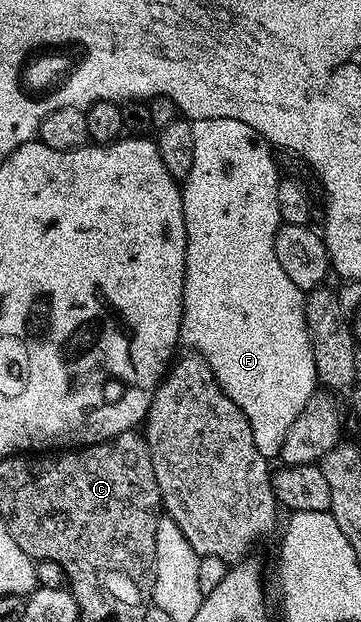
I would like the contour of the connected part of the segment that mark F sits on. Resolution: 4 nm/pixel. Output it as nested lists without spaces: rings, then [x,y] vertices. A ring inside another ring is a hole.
[[[231,115],[218,117],[204,117],[191,123],[193,129],[193,169],[187,174],[182,184],[183,212],[185,213],[185,233],[187,234],[187,252],[185,253],[185,285],[183,286],[183,316],[181,317],[181,329],[179,338],[184,348],[190,349],[194,354],[201,356],[213,369],[216,381],[221,389],[235,404],[245,413],[253,431],[253,441],[261,455],[268,459],[278,456],[281,445],[284,443],[285,433],[289,433],[289,425],[305,409],[305,401],[309,401],[311,395],[316,394],[317,380],[315,377],[315,358],[311,348],[311,338],[307,332],[307,318],[305,317],[304,292],[300,291],[293,281],[289,281],[285,269],[281,269],[281,261],[277,261],[275,252],[275,235],[279,232],[281,220],[279,206],[277,205],[277,185],[281,178],[279,167],[275,164],[276,152],[272,144],[260,137],[257,129],[253,129],[250,123],[237,121]]]

